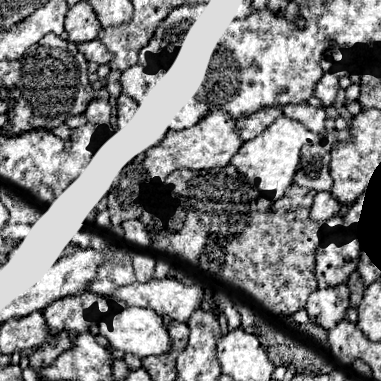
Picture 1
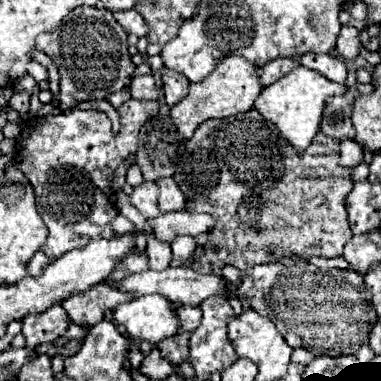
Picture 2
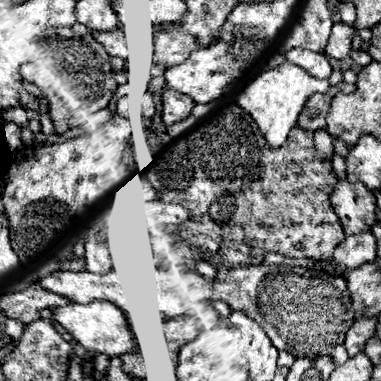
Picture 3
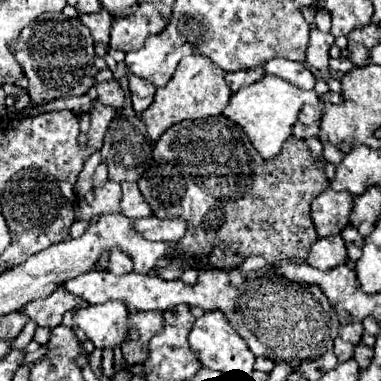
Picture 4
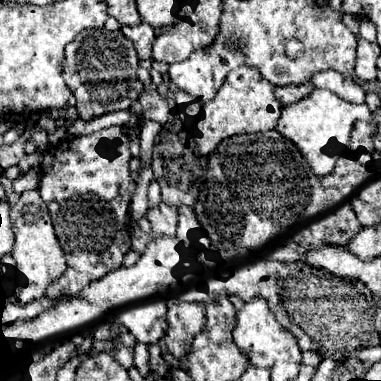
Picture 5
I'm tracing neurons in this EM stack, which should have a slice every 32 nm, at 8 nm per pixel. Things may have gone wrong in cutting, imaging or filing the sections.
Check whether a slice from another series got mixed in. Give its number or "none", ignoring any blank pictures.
none

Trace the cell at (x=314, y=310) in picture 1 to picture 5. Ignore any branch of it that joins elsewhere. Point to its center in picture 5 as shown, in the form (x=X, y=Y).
(x=371, y=242)

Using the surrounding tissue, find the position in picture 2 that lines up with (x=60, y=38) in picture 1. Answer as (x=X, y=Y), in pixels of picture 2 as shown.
(x=97, y=8)

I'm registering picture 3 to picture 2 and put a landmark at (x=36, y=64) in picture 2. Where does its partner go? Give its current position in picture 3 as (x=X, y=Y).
(x=21, y=92)

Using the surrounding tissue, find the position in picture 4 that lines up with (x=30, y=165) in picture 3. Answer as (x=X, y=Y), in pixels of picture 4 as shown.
(x=8, y=138)

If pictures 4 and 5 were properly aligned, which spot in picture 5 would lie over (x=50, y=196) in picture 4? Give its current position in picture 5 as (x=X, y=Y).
(x=104, y=220)

